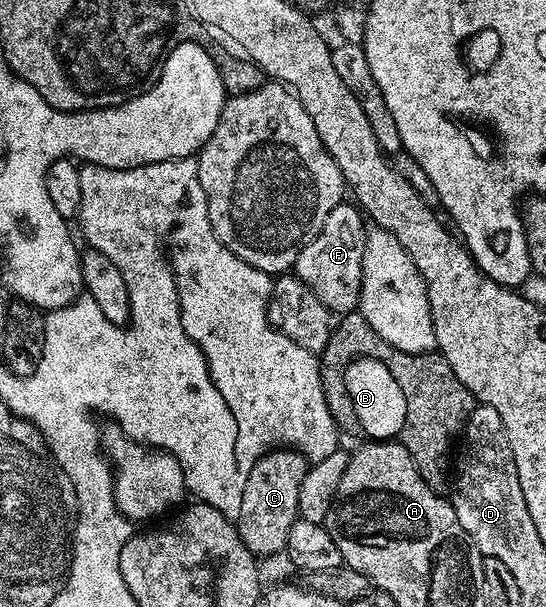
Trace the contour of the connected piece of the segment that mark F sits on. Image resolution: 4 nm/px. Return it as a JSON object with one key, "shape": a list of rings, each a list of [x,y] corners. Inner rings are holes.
{"shape":[[[340,203],[337,207],[333,207],[333,211],[329,211],[329,219],[325,219],[319,234],[300,249],[293,266],[294,276],[300,277],[313,291],[313,295],[317,295],[317,299],[321,299],[321,303],[325,303],[325,307],[335,315],[354,313],[359,307],[363,282],[363,256],[368,231],[368,226],[363,225],[363,221],[365,222],[364,214],[354,204]]]}

